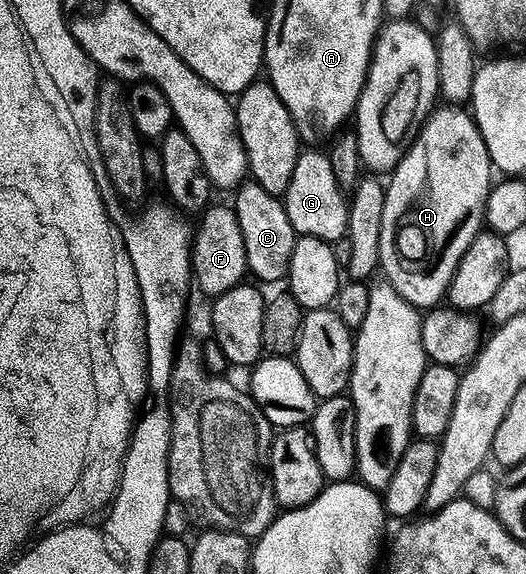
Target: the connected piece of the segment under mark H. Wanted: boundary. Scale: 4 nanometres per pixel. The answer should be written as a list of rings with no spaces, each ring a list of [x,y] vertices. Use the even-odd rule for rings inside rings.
[[[441,107],[435,108],[430,116],[422,123],[416,139],[410,144],[405,155],[400,159],[400,163],[389,174],[388,184],[386,185],[386,198],[384,199],[384,219],[380,223],[380,259],[378,260],[381,272],[386,272],[385,280],[405,299],[409,305],[414,306],[419,311],[433,309],[447,296],[450,288],[450,280],[468,247],[476,240],[480,230],[484,225],[486,215],[486,200],[490,194],[492,184],[492,166],[488,147],[484,147],[484,139],[476,127],[473,116],[462,107]]]

